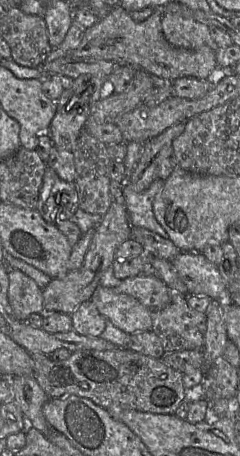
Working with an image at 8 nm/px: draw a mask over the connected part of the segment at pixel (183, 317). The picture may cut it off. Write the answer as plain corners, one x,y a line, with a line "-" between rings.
173,291
171,301
167,306
160,310
151,310
151,331
160,338
166,353
204,348
206,315
191,308
184,296

